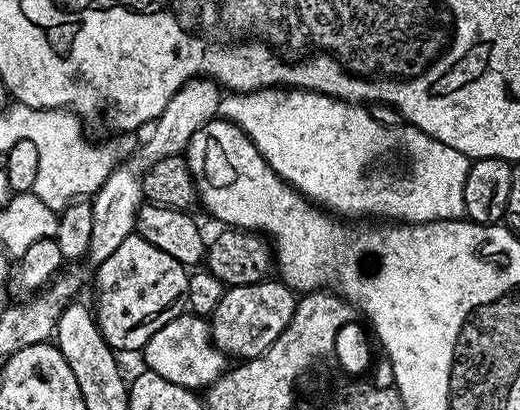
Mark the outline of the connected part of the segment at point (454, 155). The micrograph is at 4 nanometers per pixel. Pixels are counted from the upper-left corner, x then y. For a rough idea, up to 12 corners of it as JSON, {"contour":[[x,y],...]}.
{"contour":[[311,89],[227,94],[301,197],[421,225],[464,217],[472,161],[404,127],[412,170],[364,172],[396,145],[367,108]]}

